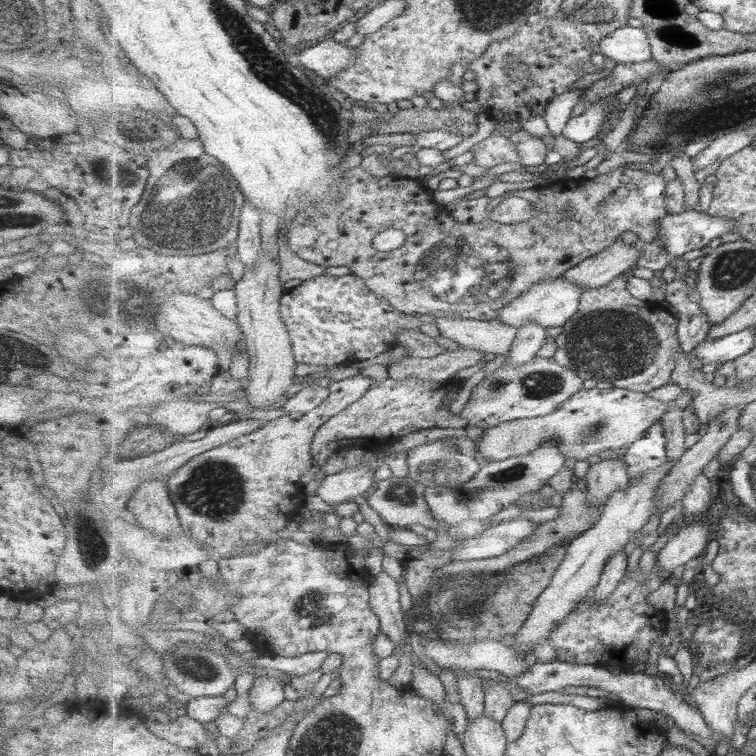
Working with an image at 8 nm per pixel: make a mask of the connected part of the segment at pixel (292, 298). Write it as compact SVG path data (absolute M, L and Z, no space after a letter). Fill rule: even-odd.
M353 273L342 276L323 274L302 281L295 288L285 291L280 300L283 322L287 324L293 342L295 361L307 365L329 366L351 364L371 360L381 352L388 352L397 343L397 332L401 329L415 329L423 324L423 319L395 309L388 298L379 296L368 284Z

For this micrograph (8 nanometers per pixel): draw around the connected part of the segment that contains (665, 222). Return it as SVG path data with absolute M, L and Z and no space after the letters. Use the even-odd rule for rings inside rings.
M683 211L679 214L661 216L659 242L672 257L683 256L691 250L705 248L711 240L735 230L737 221L717 217L711 213Z

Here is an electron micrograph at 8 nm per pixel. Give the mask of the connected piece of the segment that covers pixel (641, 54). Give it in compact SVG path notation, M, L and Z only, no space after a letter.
M623 26L600 44L601 53L617 63L645 62L653 56L643 28Z

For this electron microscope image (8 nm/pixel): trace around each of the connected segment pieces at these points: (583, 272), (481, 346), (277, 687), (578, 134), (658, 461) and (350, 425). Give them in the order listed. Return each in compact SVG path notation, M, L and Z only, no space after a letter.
M641 238L633 245L625 244L619 239L604 251L585 259L563 275L569 281L575 281L577 285L585 287L585 290L605 286L621 274L630 274L630 271L637 267L644 243Z
M433 317L440 334L463 347L471 347L483 352L507 354L517 340L518 328L499 319L481 320L473 317Z
M267 675L257 677L249 691L253 707L265 712L276 709L286 701L283 688L285 684L277 677L267 677Z
M607 97L595 101L588 105L584 113L571 117L563 135L576 143L589 142L599 135L609 112L611 105L607 103Z
M659 421L647 432L646 438L641 438L627 447L623 457L631 480L635 481L643 477L645 472L665 466L665 463L669 462L667 445L664 426L662 421Z
M388 376L375 385L358 402L351 404L340 414L333 416L315 435L312 454L316 466L325 465L331 454L353 447L371 448L382 451L397 443L403 436L429 428L455 428L463 430L468 426L466 419L455 416L445 400L454 401L463 390L464 381L456 378L445 382L435 380L394 380Z

